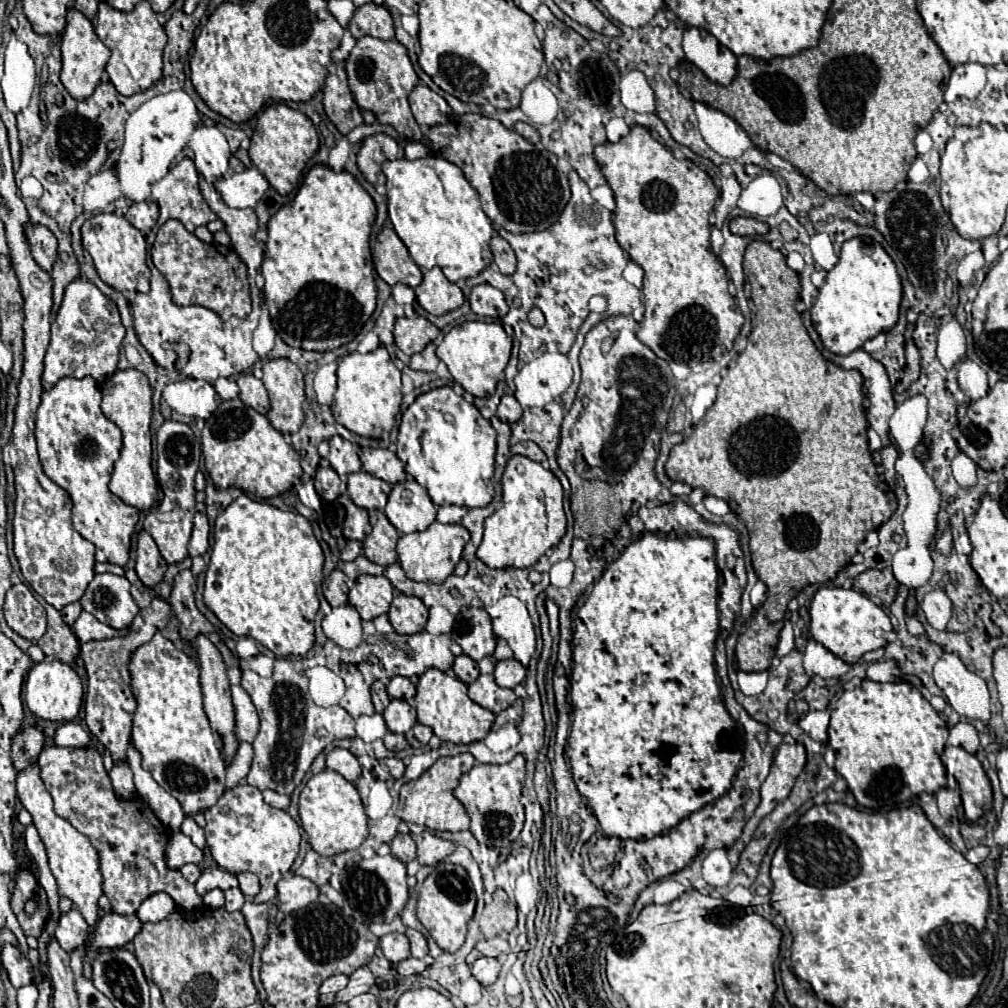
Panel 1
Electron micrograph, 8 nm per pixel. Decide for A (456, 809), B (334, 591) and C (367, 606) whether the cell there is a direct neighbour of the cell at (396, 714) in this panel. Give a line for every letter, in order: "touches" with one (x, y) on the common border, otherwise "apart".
A: apart
B: apart
C: apart

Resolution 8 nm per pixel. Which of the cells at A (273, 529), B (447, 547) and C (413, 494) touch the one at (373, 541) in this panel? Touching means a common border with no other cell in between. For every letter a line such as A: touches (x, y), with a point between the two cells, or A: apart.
A: apart
B: touches (395, 548)
C: touches (391, 523)

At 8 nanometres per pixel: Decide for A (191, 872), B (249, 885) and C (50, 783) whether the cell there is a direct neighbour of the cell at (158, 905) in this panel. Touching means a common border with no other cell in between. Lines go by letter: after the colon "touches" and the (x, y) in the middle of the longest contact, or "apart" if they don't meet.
A: apart
B: apart
C: touches (158, 892)

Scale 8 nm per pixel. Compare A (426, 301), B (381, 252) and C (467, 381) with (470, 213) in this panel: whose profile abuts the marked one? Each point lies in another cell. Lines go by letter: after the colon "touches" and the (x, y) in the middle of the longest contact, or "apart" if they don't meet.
A: touches (443, 273)
B: touches (406, 247)
C: apart

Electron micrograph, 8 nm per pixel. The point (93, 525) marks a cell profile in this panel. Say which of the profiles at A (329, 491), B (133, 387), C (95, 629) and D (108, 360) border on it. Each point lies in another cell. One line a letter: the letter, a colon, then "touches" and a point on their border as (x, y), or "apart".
A: apart
B: touches (119, 455)
C: apart
D: touches (73, 376)

